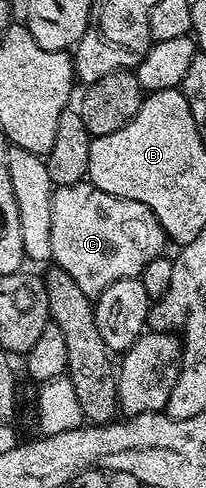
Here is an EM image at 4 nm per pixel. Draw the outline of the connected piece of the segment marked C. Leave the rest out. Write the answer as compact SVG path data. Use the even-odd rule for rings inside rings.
M88 180L54 189L51 200L52 261L63 272L67 272L85 294L102 294L104 290L111 288L111 284L115 284L115 280L140 278L143 268L151 264L151 260L166 253L165 246L167 247L165 229L159 224L155 212L147 208L147 204L139 204L139 200L111 196Z

